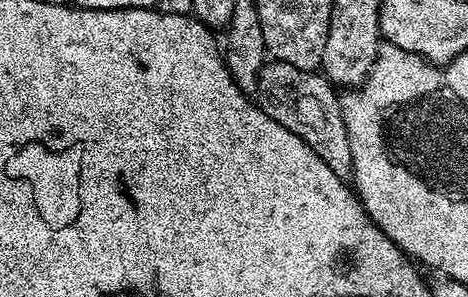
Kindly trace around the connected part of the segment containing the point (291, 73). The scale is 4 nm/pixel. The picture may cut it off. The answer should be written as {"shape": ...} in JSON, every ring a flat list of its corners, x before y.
{"shape":[[269,61,260,71,258,86,259,95,266,99,264,102,269,114,281,125,303,137,331,165,333,171,345,173,352,168,351,141,347,137,341,101,334,84,324,74,295,69,295,65,280,61]]}

